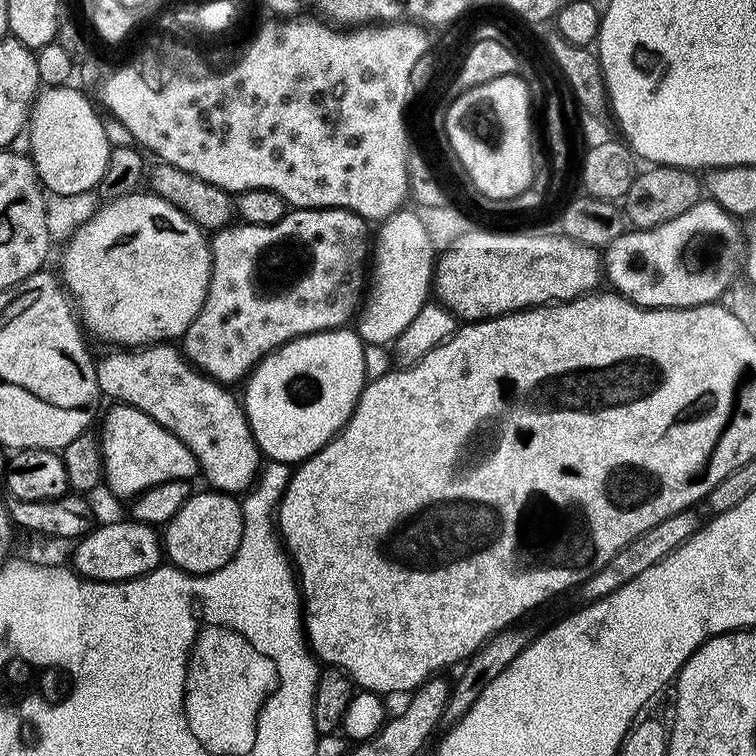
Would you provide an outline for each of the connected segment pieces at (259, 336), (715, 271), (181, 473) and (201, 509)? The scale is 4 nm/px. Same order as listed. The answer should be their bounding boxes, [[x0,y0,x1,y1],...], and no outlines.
[[182,208,370,386],[602,198,745,308],[99,402,198,498],[162,490,242,576]]

